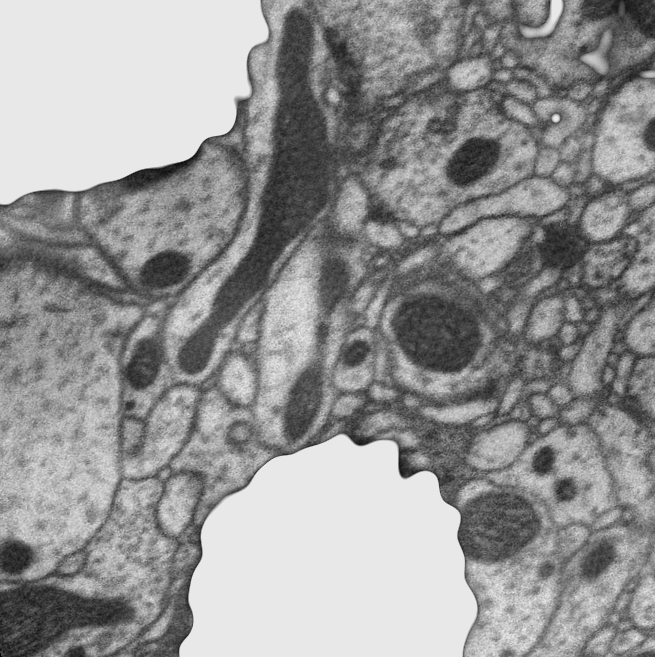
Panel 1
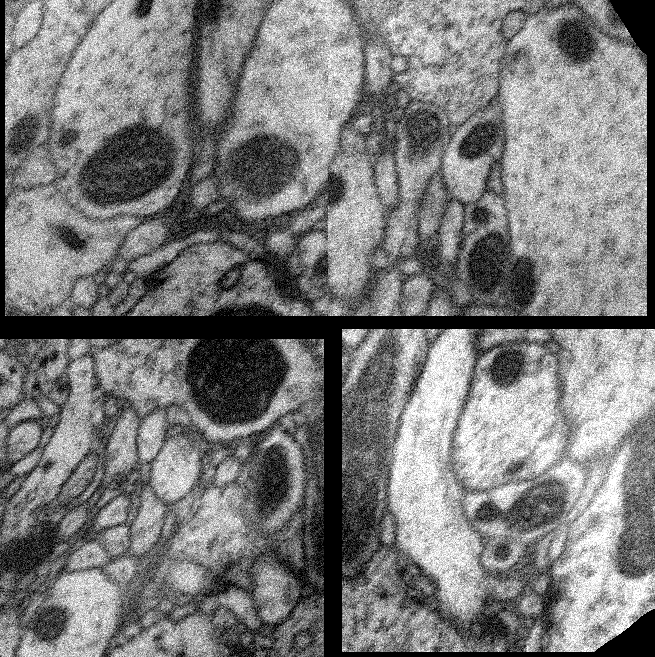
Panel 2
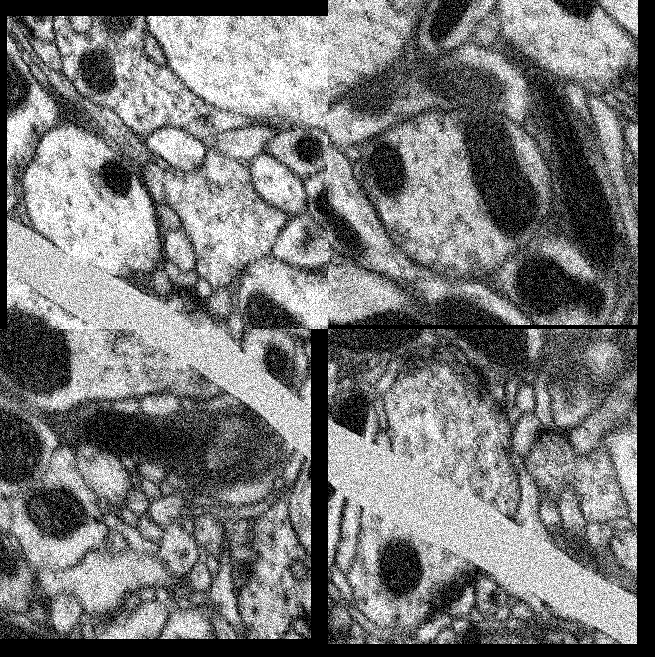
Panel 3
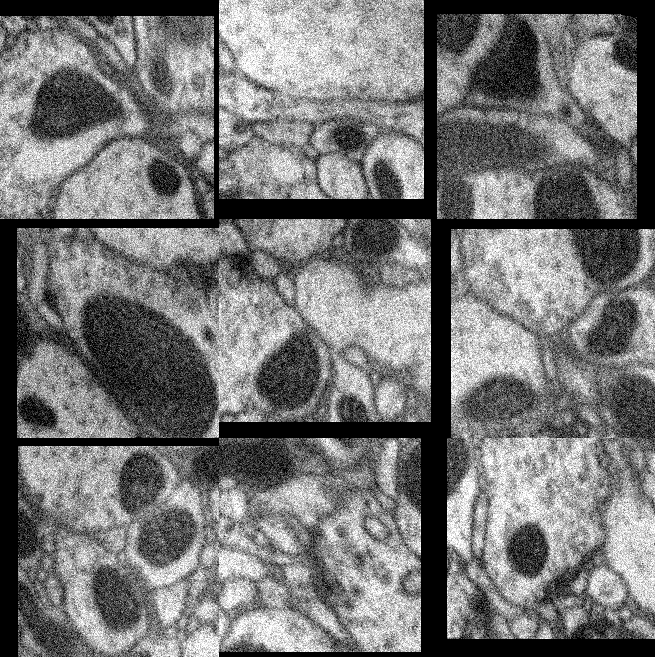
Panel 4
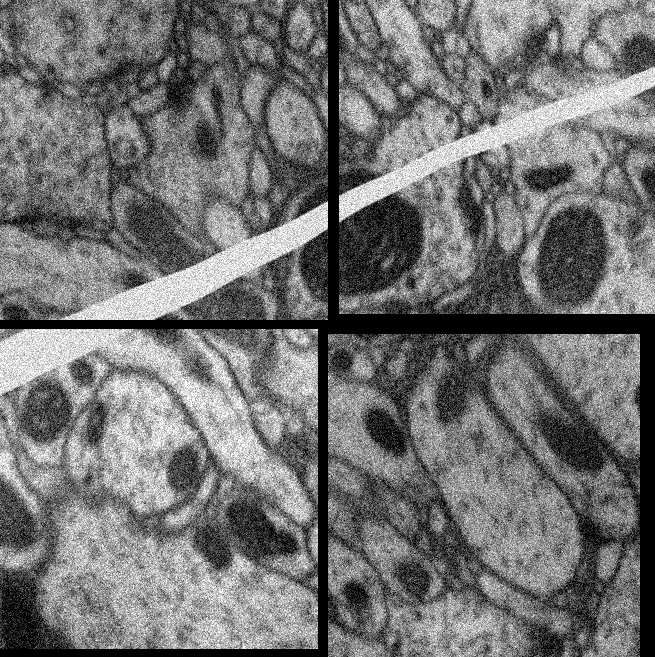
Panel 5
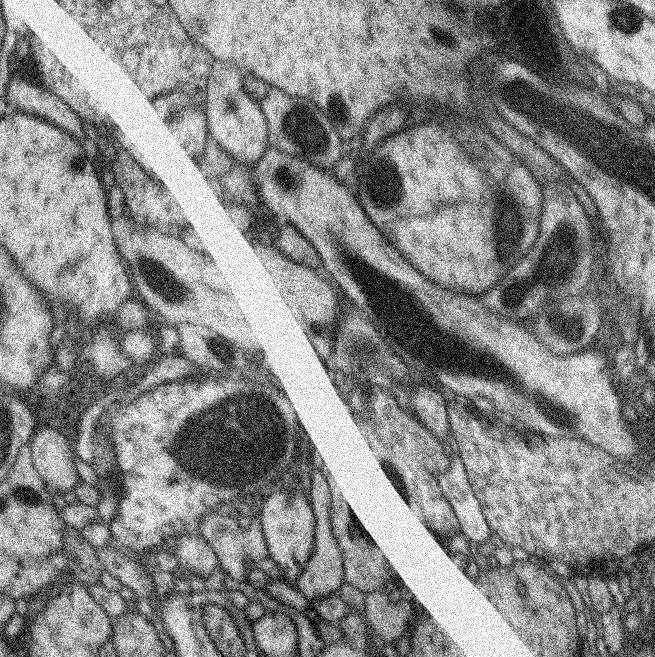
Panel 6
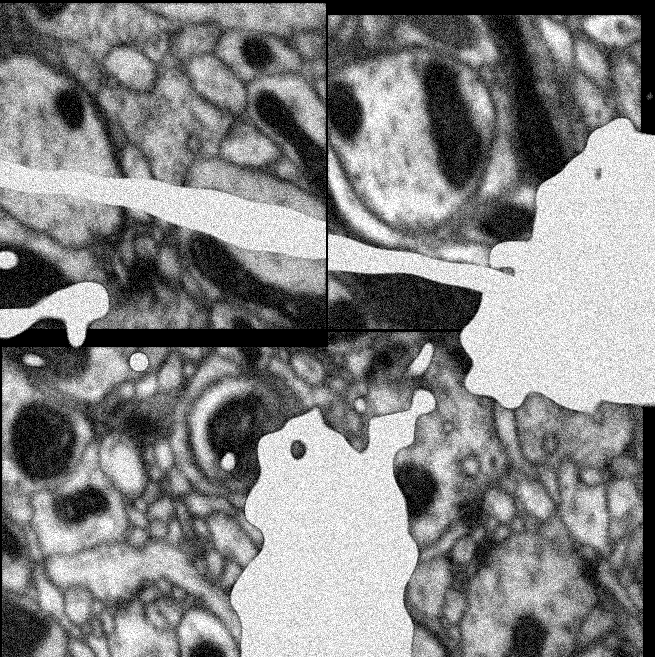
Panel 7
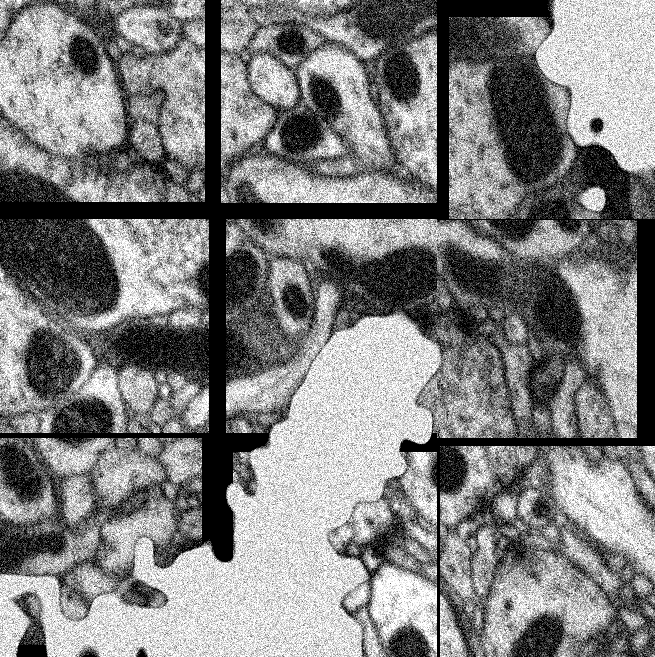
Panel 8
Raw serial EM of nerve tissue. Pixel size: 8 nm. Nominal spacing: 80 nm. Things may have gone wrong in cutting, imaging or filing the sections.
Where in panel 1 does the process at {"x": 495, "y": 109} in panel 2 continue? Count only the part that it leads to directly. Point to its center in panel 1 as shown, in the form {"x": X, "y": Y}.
{"x": 167, "y": 427}

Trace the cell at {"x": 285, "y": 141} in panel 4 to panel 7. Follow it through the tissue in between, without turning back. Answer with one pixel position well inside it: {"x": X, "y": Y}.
{"x": 192, "y": 39}

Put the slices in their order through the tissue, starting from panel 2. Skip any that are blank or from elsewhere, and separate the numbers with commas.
2, 5, 6, 1, 7, 3, 8, 4

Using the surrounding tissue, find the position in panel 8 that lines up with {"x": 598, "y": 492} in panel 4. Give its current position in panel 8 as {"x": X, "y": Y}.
{"x": 502, "y": 407}

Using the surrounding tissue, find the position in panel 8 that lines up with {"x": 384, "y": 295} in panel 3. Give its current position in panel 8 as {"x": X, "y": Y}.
{"x": 399, "y": 229}

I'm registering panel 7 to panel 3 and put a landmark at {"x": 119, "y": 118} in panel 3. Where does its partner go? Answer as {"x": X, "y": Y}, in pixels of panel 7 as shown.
{"x": 70, "y": 37}

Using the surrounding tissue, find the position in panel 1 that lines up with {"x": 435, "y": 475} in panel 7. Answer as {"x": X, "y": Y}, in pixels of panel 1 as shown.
{"x": 465, "y": 140}

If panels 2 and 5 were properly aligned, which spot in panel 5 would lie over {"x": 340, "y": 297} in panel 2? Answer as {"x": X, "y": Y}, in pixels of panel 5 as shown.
{"x": 310, "y": 361}

